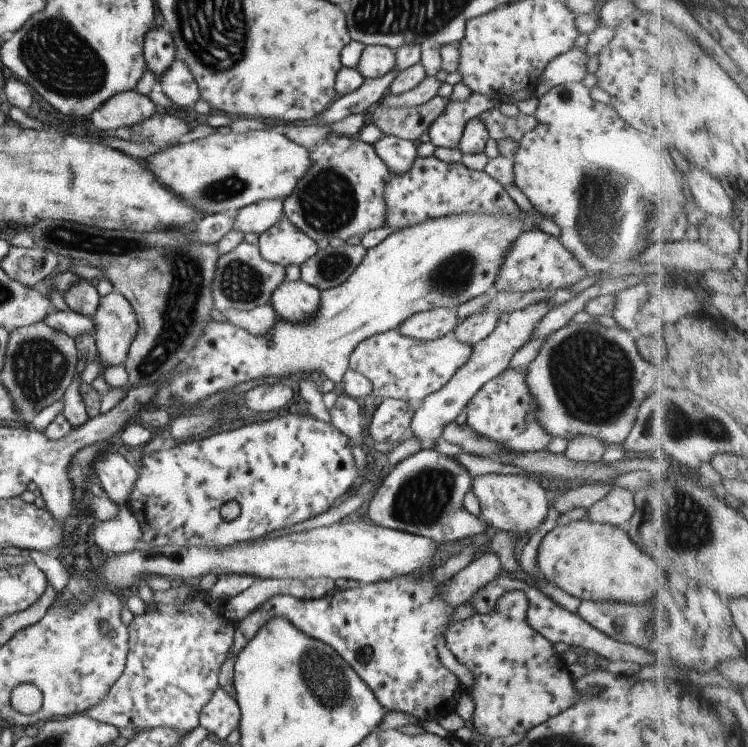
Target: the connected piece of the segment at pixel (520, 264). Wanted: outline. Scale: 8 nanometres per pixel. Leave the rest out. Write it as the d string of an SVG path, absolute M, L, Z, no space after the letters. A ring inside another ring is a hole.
M542 230L522 232L508 248L504 264L496 276L496 290L506 292L534 292L534 290L560 290L573 287L587 276L584 266L576 260L562 245L559 238L546 234Z

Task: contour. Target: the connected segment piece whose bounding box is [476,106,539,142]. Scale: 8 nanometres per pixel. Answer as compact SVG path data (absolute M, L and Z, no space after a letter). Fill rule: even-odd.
M496 106L492 110L482 112L476 118L480 118L484 122L489 137L496 140L496 142L504 138L512 138L520 142L520 138L524 134L528 134L530 130L534 130L539 124L535 116L526 116L522 113L514 116L514 118L504 116Z

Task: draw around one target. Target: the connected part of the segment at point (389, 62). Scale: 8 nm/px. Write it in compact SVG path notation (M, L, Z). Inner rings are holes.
M367 46L356 67L358 74L364 76L364 80L386 76L394 67L396 52L397 50L392 50L388 46Z

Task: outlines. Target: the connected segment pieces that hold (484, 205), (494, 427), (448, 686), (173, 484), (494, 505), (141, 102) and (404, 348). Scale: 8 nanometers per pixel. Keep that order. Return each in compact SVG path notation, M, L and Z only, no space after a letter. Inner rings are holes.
M436 156L430 158L416 158L412 170L404 174L390 173L388 182L384 184L384 226L388 226L392 232L403 230L408 226L442 218L442 216L454 216L454 214L474 214L474 212L502 212L516 216L517 204L510 198L507 190L503 188L485 170L469 170L456 162L448 164L438 160Z
M508 368L497 378L490 380L488 384L484 384L466 408L468 426L480 436L486 436L488 440L502 444L506 452L518 452L518 454L540 452L552 440L552 436L538 422L536 404L528 392L526 372L522 368L517 370Z
M428 564L412 574L371 584L362 583L358 588L337 589L314 600L298 600L286 595L268 598L256 612L250 612L235 625L236 634L231 647L234 660L266 622L280 616L296 626L296 630L336 650L372 688L380 706L387 712L412 714L422 721L440 720L457 710L463 685L442 664L436 645L452 624L468 614L470 602L460 606L446 603L439 589L448 581L434 580L435 570Z
M288 412L286 416L274 418L274 420L262 420L262 422L255 422L254 424L247 424L238 429L229 430L226 432L214 434L207 438L200 440L186 440L178 446L162 447L159 451L155 451L149 455L144 455L140 458L141 467L136 466L136 484L132 488L130 494L130 502L132 500L140 500L146 504L146 530L142 532L142 540L140 545L145 548L152 548L154 546L165 545L166 543L178 544L178 546L199 546L204 543L204 546L225 546L234 544L234 542L250 541L264 537L273 531L282 530L290 527L296 523L302 523L310 518L321 515L334 508L334 502L337 498L346 494L350 488L353 488L354 480L357 476L357 467L355 464L354 456L352 454L353 446L350 444L346 434L343 434L335 428L332 424L318 420L313 415L298 415L297 413ZM236 501L240 505L240 516L236 520L230 522L222 518L220 511L225 503Z
M486 474L473 478L471 490L480 503L483 519L497 532L535 533L548 516L546 482L528 474Z
M130 91L116 94L101 106L98 106L90 119L101 133L109 134L122 126L139 124L156 113L157 106L149 96Z
M398 329L366 338L356 346L349 357L349 368L362 372L372 386L372 394L378 398L392 398L404 402L420 402L426 396L443 388L458 368L470 362L474 344L456 340L453 333L435 340L414 340L400 334Z

